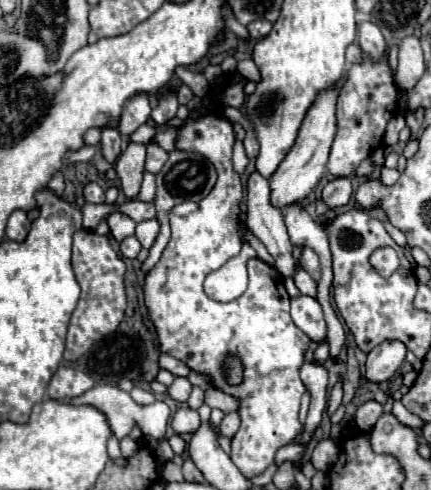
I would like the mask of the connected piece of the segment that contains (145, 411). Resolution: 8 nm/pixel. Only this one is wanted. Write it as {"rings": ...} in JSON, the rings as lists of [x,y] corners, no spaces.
{"rings":[[[95,385],[91,391],[71,399],[73,405],[93,405],[97,407],[99,411],[103,411],[107,415],[107,421],[115,433],[115,437],[121,441],[123,437],[129,435],[129,431],[133,427],[139,427],[143,431],[143,435],[151,435],[155,439],[163,439],[165,437],[165,427],[169,423],[169,417],[171,417],[171,409],[167,403],[163,401],[155,401],[151,405],[137,405],[131,395],[119,387],[113,387],[113,385]]]}

